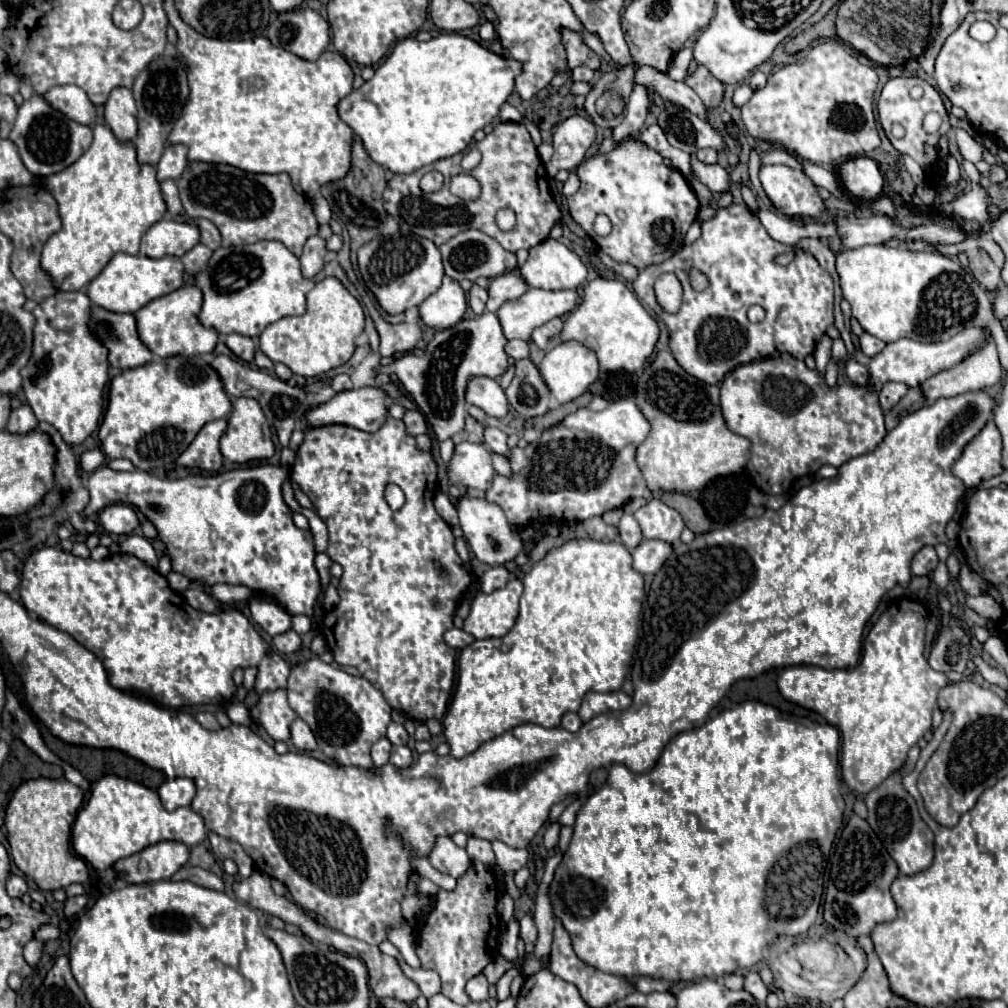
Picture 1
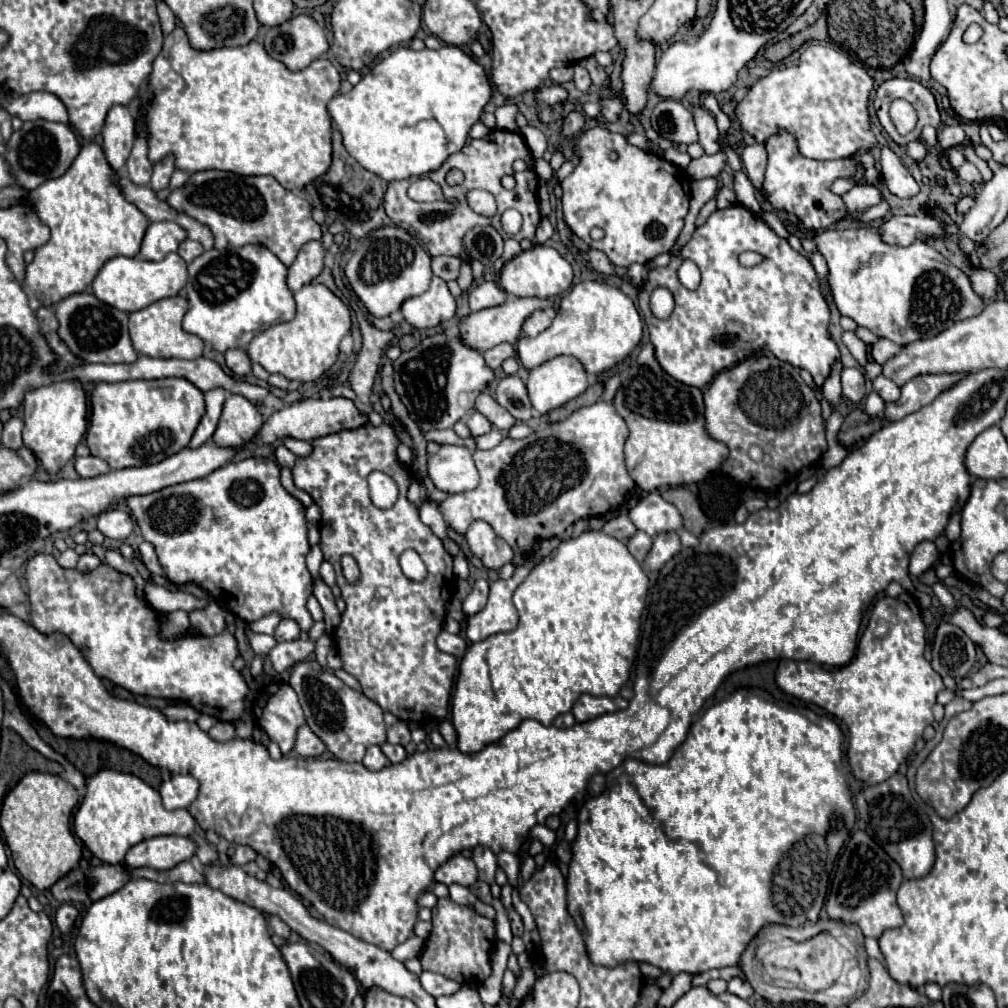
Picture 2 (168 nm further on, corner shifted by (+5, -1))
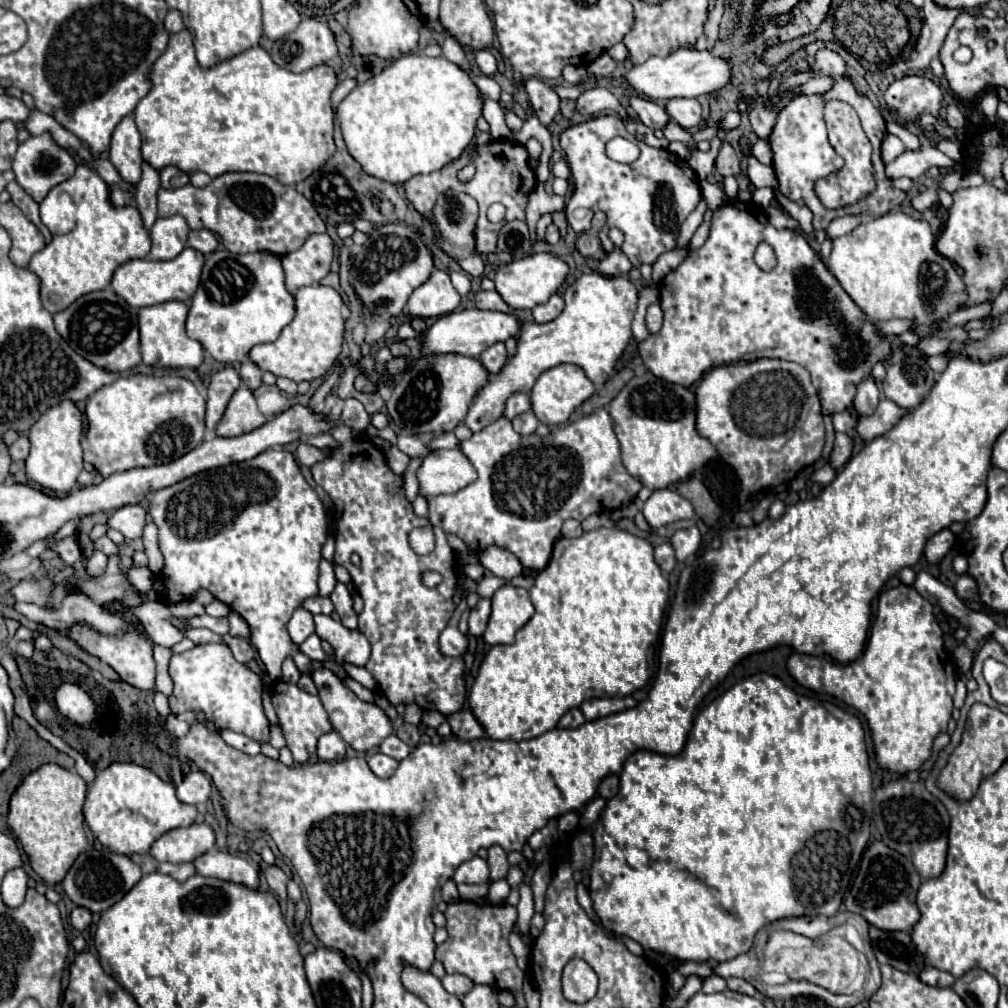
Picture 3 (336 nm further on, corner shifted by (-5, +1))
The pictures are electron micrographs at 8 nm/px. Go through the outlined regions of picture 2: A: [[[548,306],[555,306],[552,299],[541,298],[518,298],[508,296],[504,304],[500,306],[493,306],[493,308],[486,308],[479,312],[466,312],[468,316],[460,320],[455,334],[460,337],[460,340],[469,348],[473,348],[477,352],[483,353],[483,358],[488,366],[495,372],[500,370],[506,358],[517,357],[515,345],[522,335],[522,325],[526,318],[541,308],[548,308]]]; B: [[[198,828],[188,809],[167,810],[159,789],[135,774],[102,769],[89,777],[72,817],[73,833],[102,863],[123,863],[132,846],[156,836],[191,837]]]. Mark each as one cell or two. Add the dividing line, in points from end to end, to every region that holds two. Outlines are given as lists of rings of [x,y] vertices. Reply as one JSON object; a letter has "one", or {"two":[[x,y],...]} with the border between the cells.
{"A":{"two":[[514,347],[510,343],[502,342],[482,352]]},"B":"one"}

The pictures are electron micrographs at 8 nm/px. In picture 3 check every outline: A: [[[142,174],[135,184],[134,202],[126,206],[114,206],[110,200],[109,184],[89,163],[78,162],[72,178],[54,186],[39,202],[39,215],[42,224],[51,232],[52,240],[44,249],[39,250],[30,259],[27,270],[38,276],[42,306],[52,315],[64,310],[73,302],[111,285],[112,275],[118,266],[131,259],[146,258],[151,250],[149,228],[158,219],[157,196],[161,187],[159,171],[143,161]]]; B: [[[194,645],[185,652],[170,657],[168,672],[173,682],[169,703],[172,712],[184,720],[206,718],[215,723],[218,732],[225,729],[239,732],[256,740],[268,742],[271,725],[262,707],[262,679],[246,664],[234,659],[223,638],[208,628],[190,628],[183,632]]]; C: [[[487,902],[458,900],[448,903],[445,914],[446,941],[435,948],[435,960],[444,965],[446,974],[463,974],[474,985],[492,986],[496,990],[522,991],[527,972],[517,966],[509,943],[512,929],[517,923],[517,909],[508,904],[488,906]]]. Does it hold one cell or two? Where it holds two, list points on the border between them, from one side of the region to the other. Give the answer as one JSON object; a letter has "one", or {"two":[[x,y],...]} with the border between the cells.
{"A":{"two":[[134,202],[143,224],[148,229]]},"B":{"two":[[223,642],[206,642],[195,645]]},"C":"one"}

